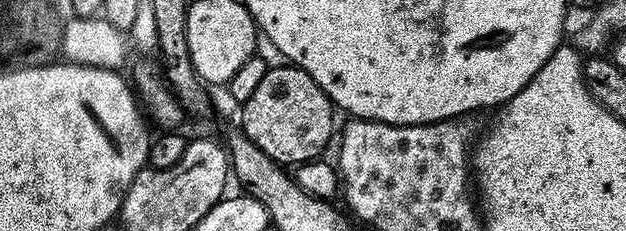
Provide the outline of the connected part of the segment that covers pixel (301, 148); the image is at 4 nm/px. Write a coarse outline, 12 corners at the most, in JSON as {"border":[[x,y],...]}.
{"border":[[268,67],[241,127],[276,164],[324,155],[336,109],[305,70]]}

